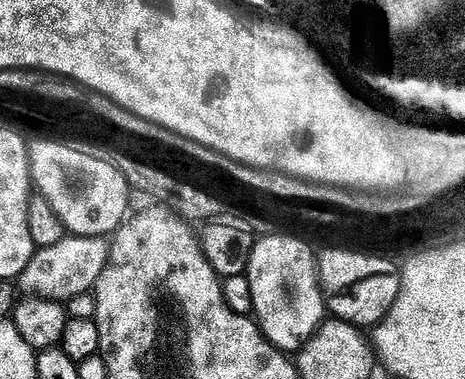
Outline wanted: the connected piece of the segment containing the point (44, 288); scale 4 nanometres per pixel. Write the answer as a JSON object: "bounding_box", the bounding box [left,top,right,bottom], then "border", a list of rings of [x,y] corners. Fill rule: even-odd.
{"bounding_box":[18,237,109,301],"border":[[[65,237],[58,241],[58,245],[39,248],[18,276],[19,294],[57,301],[69,301],[89,294],[96,286],[100,270],[108,262],[109,246],[109,240],[104,237]]]}

